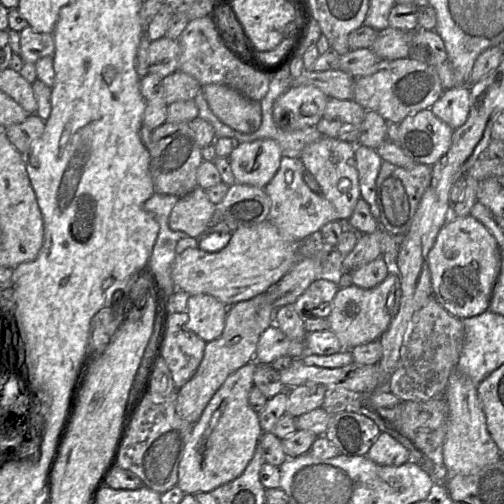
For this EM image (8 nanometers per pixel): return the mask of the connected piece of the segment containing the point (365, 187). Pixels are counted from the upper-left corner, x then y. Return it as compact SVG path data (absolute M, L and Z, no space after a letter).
M355 145L355 163L358 171L360 197L369 205L375 219L379 218L376 201L376 179L382 165L382 159L376 149Z

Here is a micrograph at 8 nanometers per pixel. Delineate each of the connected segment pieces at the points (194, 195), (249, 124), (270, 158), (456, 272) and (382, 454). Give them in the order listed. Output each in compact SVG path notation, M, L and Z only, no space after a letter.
M196 187L178 199L169 216L169 227L197 239L208 227L214 208L205 190Z
M207 84L201 90L211 111L232 129L247 134L261 126L260 101L251 100L223 84Z
M259 139L239 143L228 156L235 183L260 188L276 174L283 152L273 139Z
M450 216L428 253L428 265L433 297L449 314L463 320L489 309L501 256L494 236L477 219Z
M387 432L379 435L366 457L382 466L398 467L411 461L410 452Z

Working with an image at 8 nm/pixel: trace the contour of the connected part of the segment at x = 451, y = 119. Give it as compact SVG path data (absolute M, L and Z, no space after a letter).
M469 85L445 89L431 110L454 130L459 128L466 122L470 111Z

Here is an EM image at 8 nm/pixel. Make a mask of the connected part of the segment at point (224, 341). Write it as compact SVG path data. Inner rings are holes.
M266 294L228 307L222 335L206 344L203 359L196 373L177 391L175 410L181 419L196 424L225 380L241 367L254 362L258 341L264 331L274 324L275 312Z

